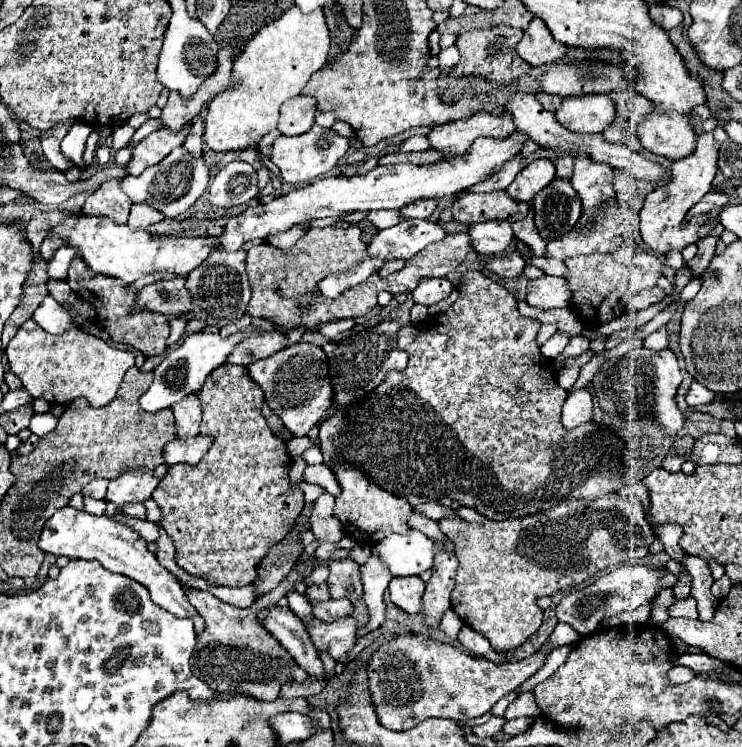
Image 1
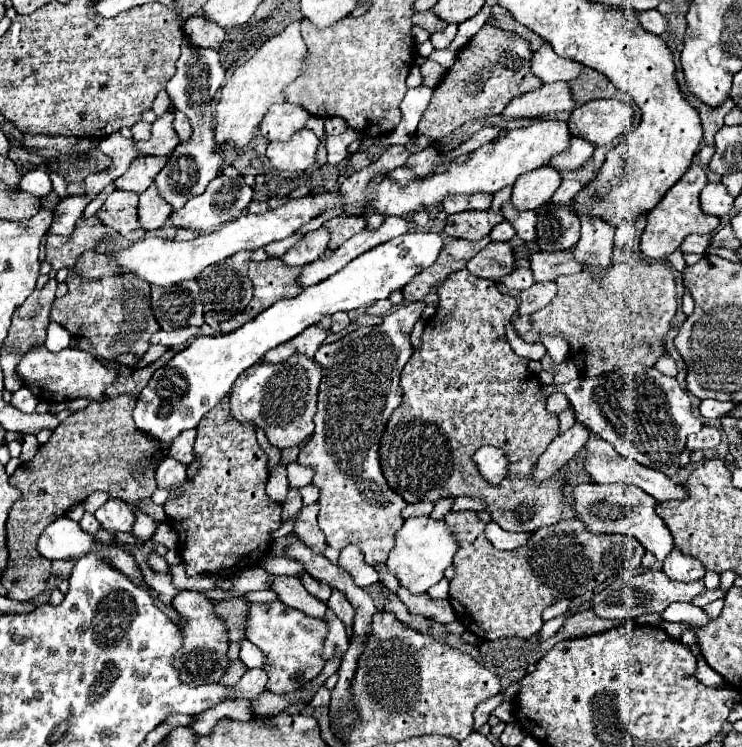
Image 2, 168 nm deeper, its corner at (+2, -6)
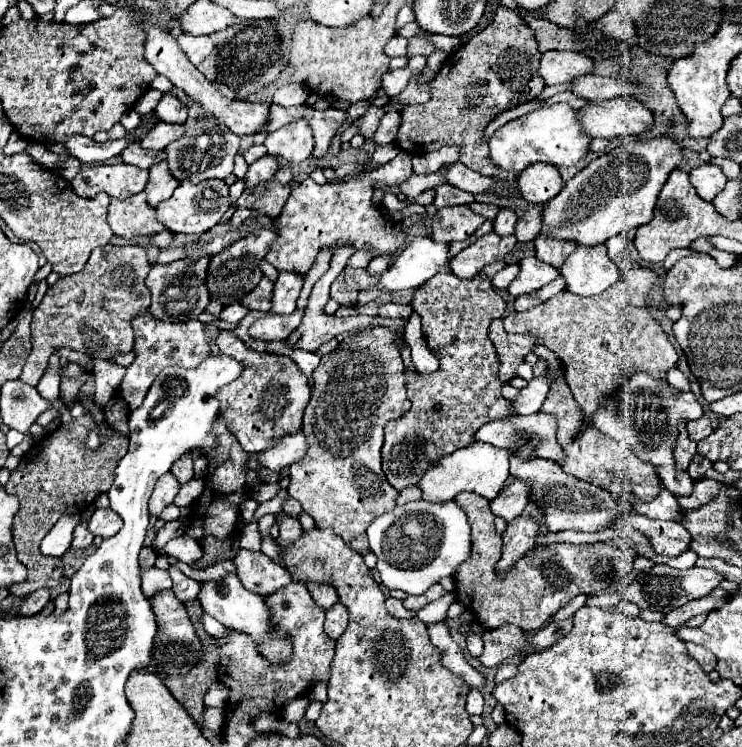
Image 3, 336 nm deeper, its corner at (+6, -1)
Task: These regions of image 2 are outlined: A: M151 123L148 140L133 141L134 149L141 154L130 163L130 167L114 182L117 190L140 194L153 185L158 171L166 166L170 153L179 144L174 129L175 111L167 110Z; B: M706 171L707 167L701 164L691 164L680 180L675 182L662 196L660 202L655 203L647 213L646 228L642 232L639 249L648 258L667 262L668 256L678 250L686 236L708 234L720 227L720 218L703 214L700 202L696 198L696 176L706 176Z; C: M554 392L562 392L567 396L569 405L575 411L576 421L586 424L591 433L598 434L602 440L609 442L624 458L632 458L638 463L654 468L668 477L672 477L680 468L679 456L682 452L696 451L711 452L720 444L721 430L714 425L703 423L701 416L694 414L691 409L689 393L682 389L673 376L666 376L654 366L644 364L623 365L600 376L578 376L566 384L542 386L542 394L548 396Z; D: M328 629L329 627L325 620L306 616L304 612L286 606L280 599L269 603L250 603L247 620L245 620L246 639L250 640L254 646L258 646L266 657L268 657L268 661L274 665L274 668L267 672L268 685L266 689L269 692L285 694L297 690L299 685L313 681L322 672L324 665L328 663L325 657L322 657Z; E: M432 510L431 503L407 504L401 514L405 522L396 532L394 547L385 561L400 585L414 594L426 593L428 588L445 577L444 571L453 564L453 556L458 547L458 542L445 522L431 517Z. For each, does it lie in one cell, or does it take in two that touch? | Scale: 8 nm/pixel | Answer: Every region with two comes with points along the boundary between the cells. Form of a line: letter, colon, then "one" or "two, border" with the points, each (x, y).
A: two, border (141, 155), (155, 154), (168, 155)
B: one
C: two, border (705, 425), (697, 432), (690, 433), (687, 436), (684, 444), (685, 450)
D: one
E: two, border (430, 516), (408, 516), (404, 520)

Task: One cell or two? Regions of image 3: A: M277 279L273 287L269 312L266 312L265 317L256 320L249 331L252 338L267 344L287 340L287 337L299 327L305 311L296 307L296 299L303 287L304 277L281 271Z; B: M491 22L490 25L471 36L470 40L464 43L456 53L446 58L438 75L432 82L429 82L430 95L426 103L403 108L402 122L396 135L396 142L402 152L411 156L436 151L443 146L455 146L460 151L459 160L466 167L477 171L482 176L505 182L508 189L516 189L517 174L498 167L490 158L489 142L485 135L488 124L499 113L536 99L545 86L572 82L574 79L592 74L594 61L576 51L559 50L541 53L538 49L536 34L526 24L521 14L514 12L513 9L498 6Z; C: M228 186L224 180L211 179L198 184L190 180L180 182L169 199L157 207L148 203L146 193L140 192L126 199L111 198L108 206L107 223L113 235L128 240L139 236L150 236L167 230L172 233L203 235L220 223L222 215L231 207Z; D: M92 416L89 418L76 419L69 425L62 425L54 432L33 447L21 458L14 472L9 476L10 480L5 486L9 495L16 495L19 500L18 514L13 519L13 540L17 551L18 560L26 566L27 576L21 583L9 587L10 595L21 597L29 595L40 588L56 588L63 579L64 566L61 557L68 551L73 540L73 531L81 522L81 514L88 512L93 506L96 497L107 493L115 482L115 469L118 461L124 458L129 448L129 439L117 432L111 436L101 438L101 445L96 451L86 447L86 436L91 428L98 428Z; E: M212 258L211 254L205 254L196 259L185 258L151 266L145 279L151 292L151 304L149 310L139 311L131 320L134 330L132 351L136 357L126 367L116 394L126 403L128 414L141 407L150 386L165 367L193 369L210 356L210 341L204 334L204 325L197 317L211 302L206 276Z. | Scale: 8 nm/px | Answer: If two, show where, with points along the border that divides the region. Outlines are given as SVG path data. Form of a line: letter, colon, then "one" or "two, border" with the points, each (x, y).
A: two, border (297, 308), (287, 314), (269, 312)
B: two, border (543, 53), (539, 60), (538, 74), (545, 85)
C: two, border (155, 207), (154, 217), (167, 229)
D: two, border (80, 514), (62, 514), (40, 541), (39, 550), (43, 554), (59, 558)
E: two, border (149, 309), (156, 318), (170, 322), (183, 322), (196, 318)

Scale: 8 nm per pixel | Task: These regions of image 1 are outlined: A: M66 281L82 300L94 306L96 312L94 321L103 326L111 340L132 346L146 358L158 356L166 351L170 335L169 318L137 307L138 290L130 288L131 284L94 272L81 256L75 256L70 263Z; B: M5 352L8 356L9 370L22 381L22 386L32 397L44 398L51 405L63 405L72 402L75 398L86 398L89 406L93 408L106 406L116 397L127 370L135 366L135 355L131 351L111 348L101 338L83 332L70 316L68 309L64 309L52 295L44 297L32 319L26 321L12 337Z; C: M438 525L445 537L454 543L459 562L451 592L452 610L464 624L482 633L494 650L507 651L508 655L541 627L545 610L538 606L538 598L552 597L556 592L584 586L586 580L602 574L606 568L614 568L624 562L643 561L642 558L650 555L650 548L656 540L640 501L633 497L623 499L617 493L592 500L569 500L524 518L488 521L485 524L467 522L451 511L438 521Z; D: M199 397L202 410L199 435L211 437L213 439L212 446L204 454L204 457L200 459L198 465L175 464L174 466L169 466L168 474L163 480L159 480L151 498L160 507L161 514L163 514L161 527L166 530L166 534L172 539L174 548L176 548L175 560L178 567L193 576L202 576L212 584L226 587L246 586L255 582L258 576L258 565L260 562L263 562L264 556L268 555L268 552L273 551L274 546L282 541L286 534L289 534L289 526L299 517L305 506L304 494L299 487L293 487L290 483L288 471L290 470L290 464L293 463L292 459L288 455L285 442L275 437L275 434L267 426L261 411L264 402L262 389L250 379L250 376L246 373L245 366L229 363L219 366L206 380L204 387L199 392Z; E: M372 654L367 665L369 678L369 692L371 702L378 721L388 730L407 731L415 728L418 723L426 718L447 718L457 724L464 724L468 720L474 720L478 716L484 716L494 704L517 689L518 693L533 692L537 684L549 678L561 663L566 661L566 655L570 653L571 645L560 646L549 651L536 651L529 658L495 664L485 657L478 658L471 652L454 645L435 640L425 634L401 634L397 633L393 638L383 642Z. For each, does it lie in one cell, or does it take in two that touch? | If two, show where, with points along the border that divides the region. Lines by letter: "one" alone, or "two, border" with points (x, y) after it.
A: one
B: two, border (32, 319), (52, 334), (60, 334), (74, 325), (77, 326)
C: one
D: one
E: two, border (547, 653), (540, 667), (517, 689)

